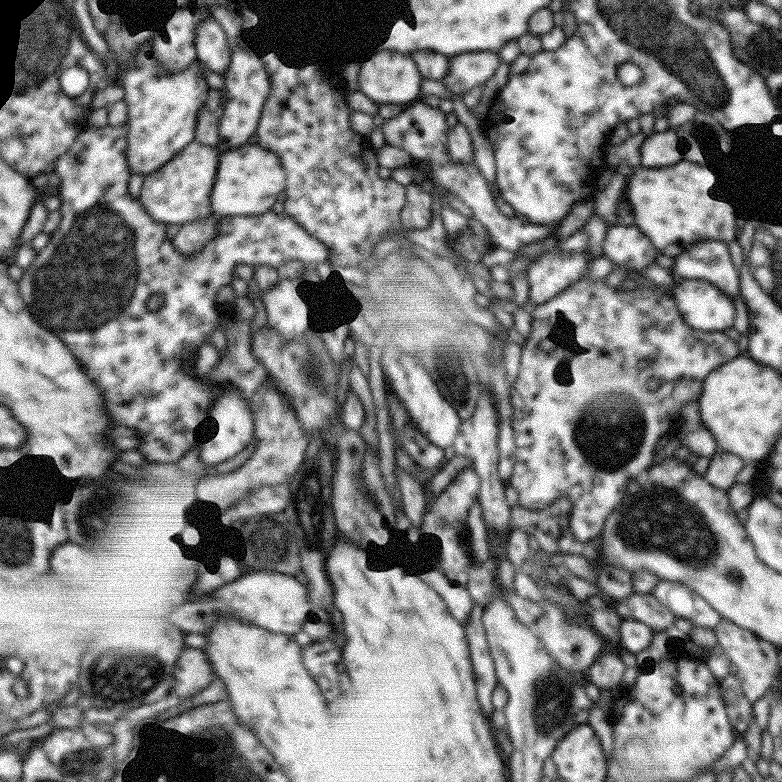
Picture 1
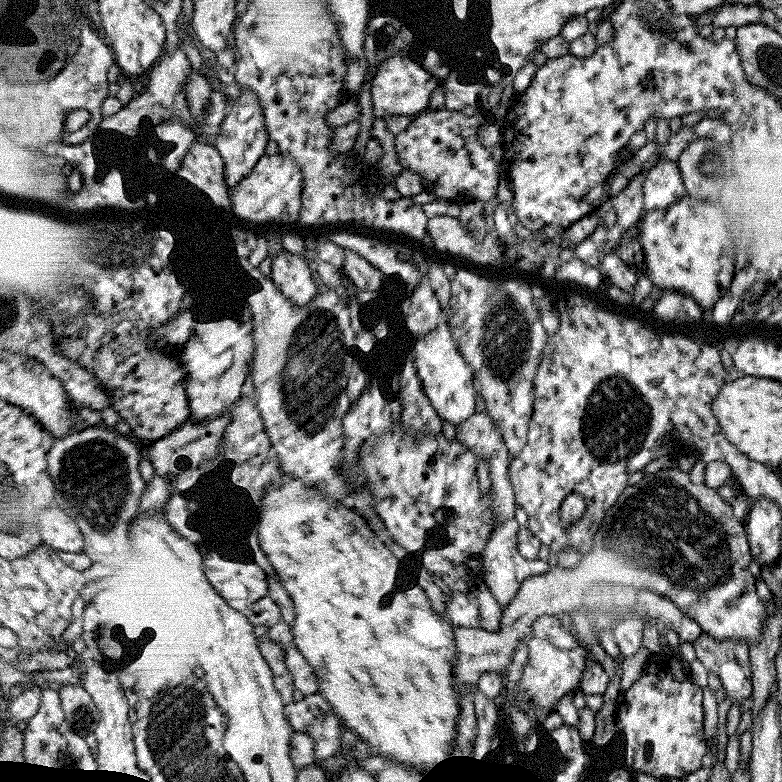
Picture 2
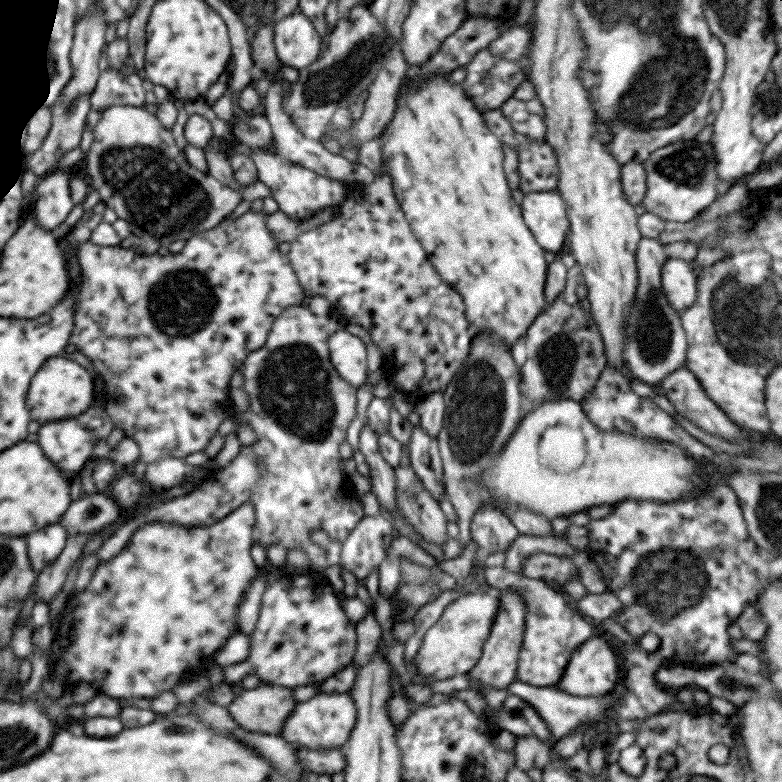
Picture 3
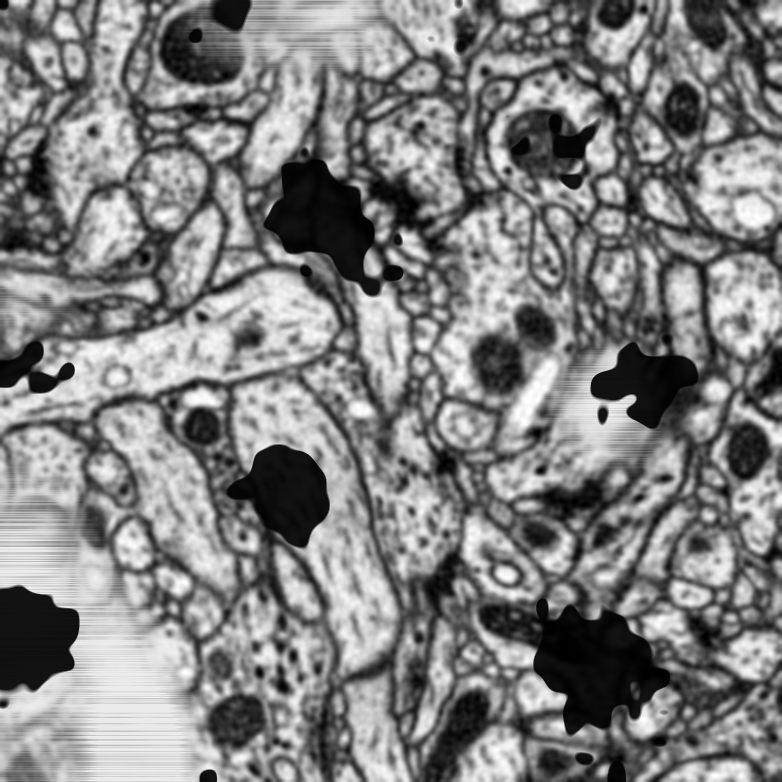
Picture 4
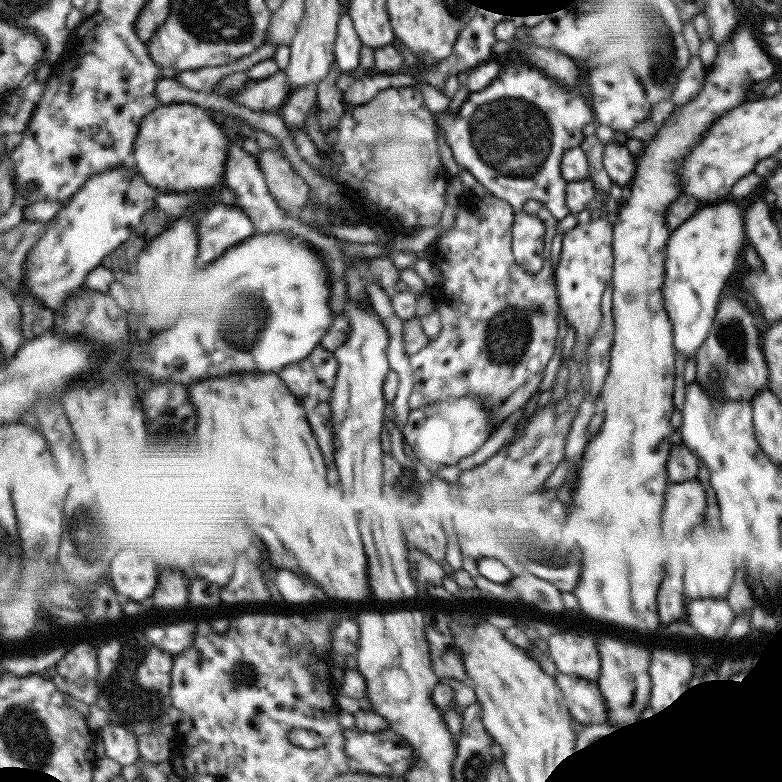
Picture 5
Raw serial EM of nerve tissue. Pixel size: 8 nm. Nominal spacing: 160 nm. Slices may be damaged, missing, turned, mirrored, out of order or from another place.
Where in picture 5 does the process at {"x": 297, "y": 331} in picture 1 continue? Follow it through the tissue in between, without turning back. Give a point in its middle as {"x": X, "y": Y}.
{"x": 220, "y": 228}

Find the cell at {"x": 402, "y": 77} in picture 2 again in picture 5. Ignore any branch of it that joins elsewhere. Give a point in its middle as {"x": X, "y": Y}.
{"x": 370, "y": 11}

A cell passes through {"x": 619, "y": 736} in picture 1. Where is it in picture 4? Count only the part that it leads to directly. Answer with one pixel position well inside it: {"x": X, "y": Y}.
{"x": 752, "y": 656}

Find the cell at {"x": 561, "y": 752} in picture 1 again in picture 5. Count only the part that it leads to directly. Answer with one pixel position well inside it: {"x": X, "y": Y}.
{"x": 573, "y": 653}

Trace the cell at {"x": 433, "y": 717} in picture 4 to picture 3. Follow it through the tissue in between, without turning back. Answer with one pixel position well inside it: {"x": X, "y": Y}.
{"x": 437, "y": 5}

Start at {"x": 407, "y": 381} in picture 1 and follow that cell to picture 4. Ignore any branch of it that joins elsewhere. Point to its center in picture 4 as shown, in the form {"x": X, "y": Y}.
{"x": 469, "y": 429}

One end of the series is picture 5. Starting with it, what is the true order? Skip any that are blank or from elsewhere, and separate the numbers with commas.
5, 4, 3, 2, 1

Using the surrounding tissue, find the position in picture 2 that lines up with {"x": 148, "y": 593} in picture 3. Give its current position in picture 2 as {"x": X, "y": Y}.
{"x": 571, "y": 153}

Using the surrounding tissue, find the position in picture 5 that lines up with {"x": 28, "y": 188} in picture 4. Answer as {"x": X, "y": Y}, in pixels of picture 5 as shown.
{"x": 34, "y": 146}

